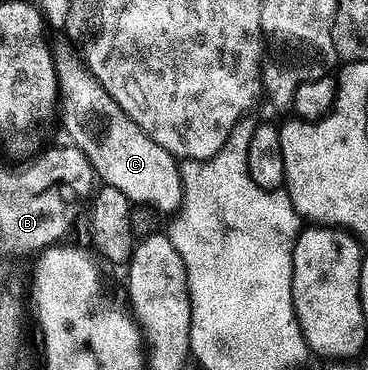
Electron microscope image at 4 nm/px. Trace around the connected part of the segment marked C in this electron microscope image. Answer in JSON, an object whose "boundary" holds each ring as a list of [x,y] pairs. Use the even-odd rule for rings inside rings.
{"boundary":[[[58,36],[57,39],[54,37],[51,42],[59,91],[59,122],[65,125],[69,133],[68,141],[85,153],[93,166],[94,175],[104,185],[119,188],[119,192],[123,192],[123,196],[127,196],[134,204],[151,205],[162,215],[172,215],[181,205],[181,168],[178,159],[167,152],[167,148],[159,148],[159,144],[155,144],[155,140],[151,140],[151,136],[147,136],[147,132],[143,132],[135,120],[127,117],[121,105],[102,88],[84,57],[79,50],[77,54],[73,46],[76,46],[74,39],[64,36]]]}

